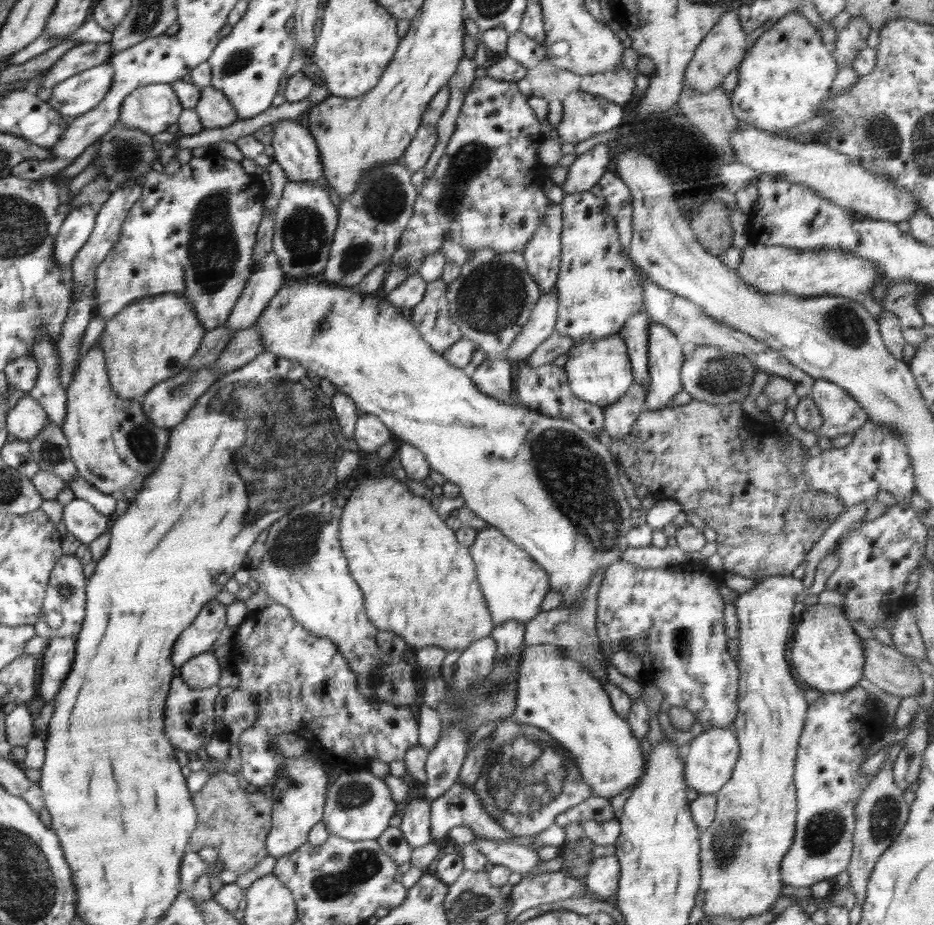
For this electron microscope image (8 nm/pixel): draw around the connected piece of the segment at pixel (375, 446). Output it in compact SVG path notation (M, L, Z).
M360 414L353 438L360 451L377 452L383 444L394 438L393 433L372 414Z

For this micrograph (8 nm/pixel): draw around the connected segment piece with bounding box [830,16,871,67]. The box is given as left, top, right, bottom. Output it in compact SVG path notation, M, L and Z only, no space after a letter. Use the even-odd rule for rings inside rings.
M854 16L847 26L837 34L835 46L830 52L839 67L852 66L862 48L867 46L866 38L868 38L870 30L871 28L864 18Z

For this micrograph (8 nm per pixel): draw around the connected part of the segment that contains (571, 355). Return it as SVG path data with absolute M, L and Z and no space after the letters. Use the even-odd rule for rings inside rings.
M612 334L596 341L574 345L566 354L568 355L568 360L564 364L564 370L566 375L568 375L568 383L572 393L580 400L596 404L598 407L608 407L622 399L635 384L626 343L617 334Z

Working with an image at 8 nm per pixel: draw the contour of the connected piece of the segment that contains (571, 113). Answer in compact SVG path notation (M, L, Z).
M580 90L572 92L565 96L562 106L563 115L555 138L568 144L577 145L622 124L623 106L608 103L598 95Z

